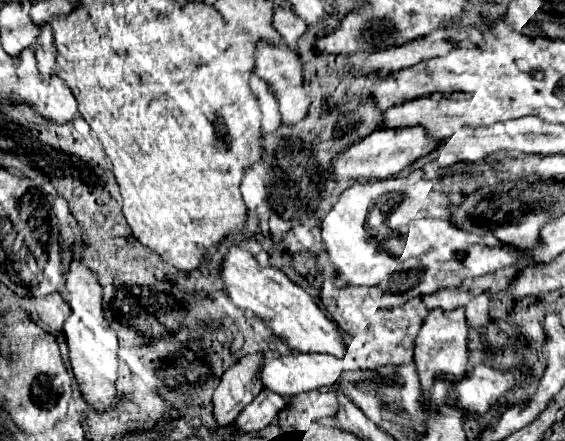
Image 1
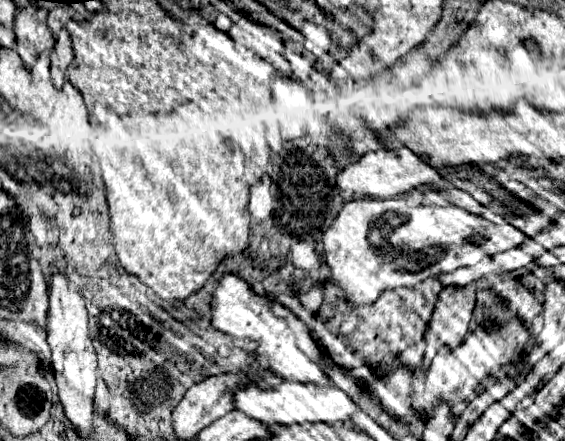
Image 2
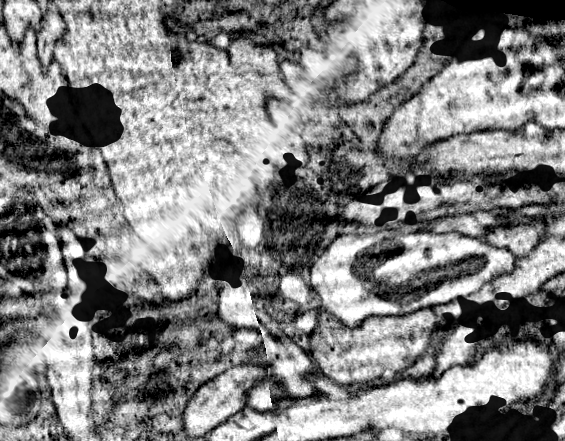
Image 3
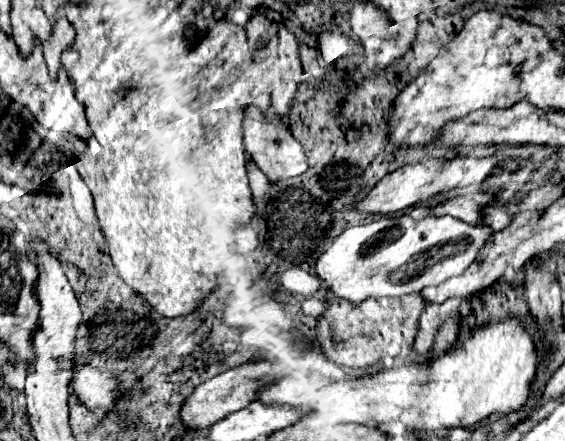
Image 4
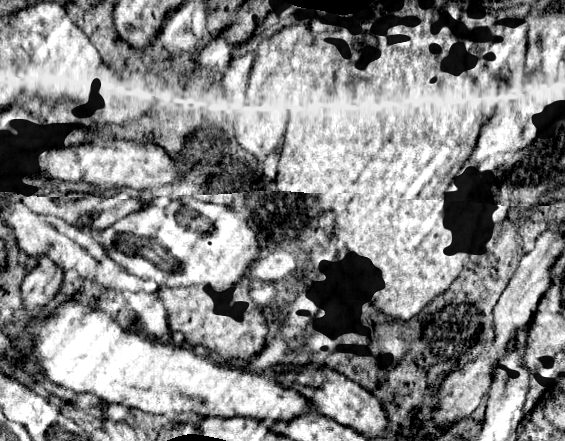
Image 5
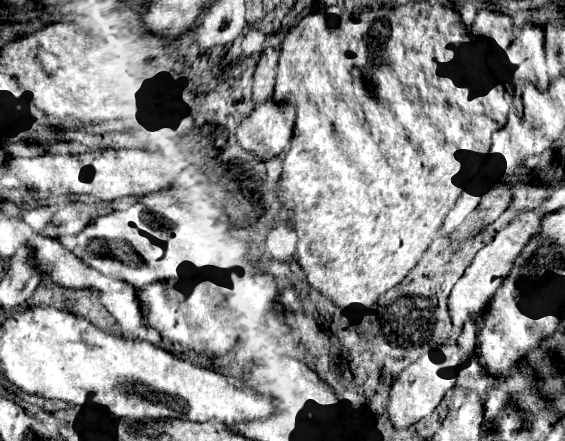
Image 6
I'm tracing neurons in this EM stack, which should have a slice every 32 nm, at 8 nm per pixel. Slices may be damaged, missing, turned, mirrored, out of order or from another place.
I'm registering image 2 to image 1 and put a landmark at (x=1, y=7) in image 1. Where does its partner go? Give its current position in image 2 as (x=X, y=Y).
(x=17, y=8)

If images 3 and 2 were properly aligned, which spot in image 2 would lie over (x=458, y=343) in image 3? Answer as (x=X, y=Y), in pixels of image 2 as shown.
(x=454, y=315)

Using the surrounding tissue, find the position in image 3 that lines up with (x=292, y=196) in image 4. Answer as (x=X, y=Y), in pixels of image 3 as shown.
(x=297, y=189)

